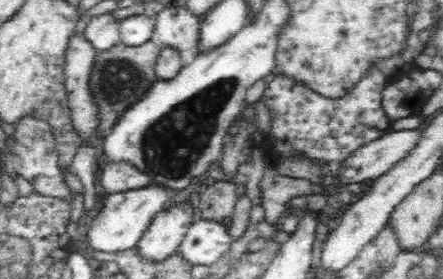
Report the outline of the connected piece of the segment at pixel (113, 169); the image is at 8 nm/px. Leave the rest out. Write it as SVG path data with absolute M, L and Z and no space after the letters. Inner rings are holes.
M109 158L101 161L99 168L101 170L100 186L107 195L113 192L123 192L123 190L143 188L151 183L150 176L125 158Z

